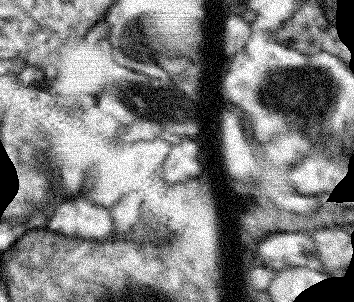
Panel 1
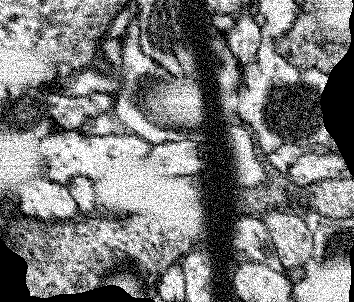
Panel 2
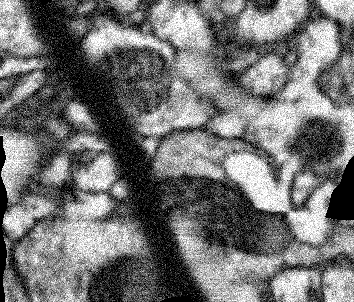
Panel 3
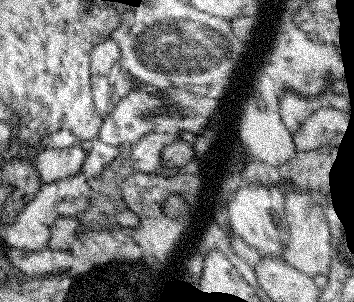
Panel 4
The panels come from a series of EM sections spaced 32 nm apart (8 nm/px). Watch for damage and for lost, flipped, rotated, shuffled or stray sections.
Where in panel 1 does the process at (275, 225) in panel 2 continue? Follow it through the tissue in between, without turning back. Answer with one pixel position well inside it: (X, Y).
(339, 250)

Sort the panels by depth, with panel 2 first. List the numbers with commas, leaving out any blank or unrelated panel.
2, 1, 3, 4

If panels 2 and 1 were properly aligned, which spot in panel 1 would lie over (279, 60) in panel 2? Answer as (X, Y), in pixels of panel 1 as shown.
(276, 47)

